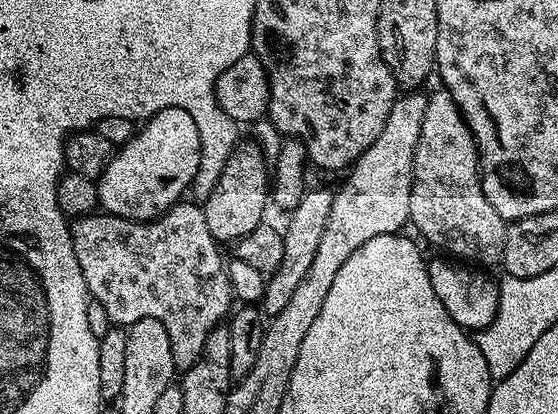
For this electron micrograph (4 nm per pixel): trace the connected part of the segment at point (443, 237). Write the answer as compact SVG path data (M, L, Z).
M441 87L435 89L434 94L431 92L427 96L424 119L420 123L420 135L416 143L409 224L415 225L436 248L443 249L446 253L455 253L458 256L455 258L463 262L477 263L479 266L497 266L504 255L508 223L499 215L498 208L482 190L482 175L478 167L478 145L474 141L472 131L467 127L450 92Z

